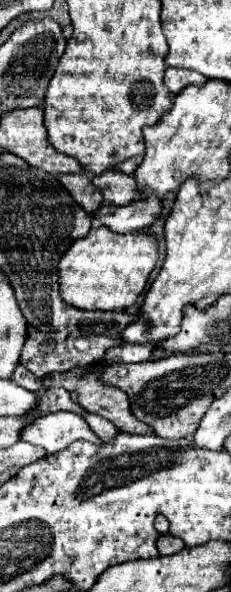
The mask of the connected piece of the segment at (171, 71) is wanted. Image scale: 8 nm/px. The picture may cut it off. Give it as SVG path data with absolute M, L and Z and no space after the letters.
M168 67L164 73L164 85L170 89L172 95L180 93L188 85L204 85L206 79L200 77L200 73L192 73L192 69L176 69Z

